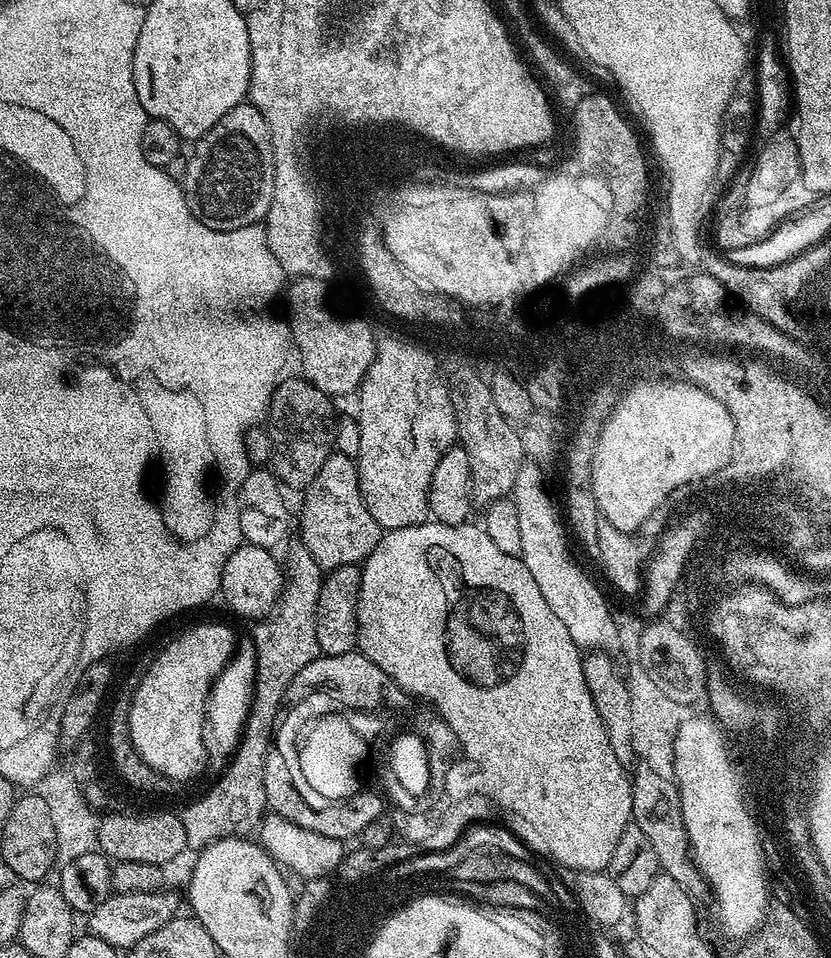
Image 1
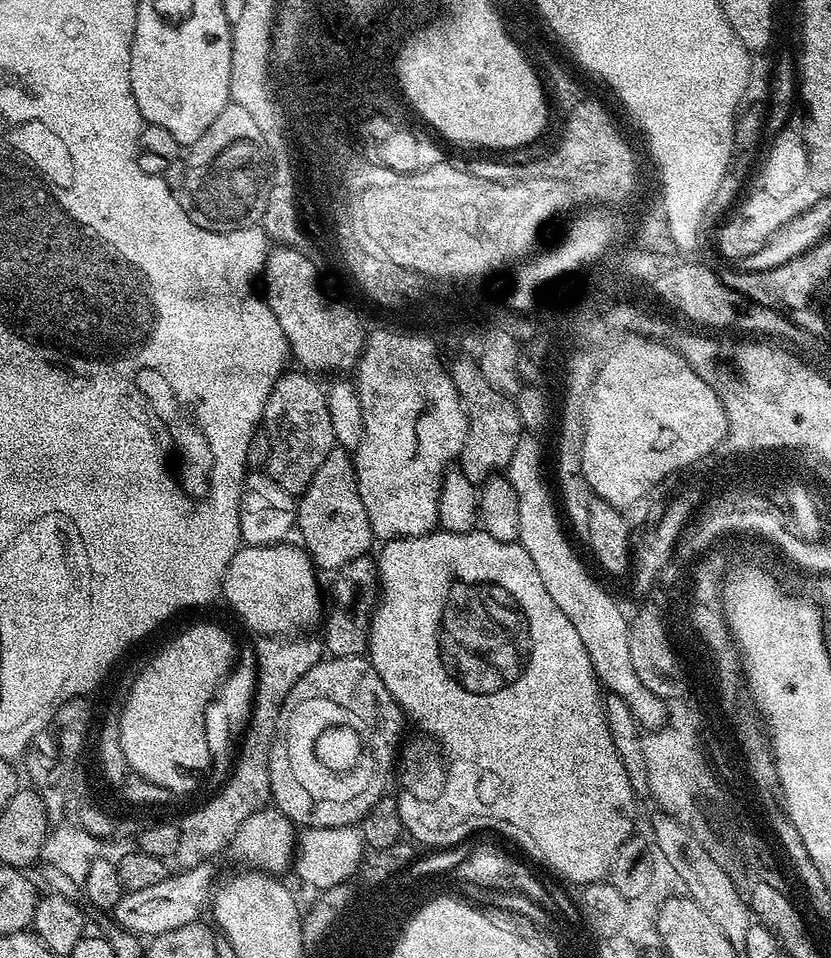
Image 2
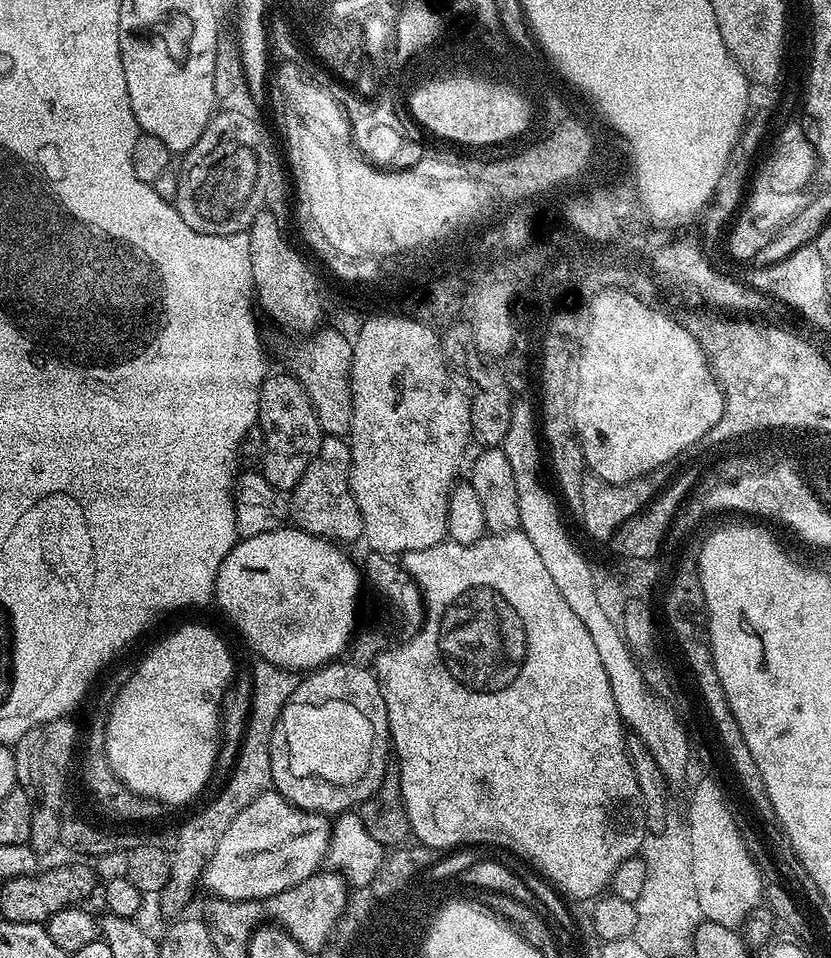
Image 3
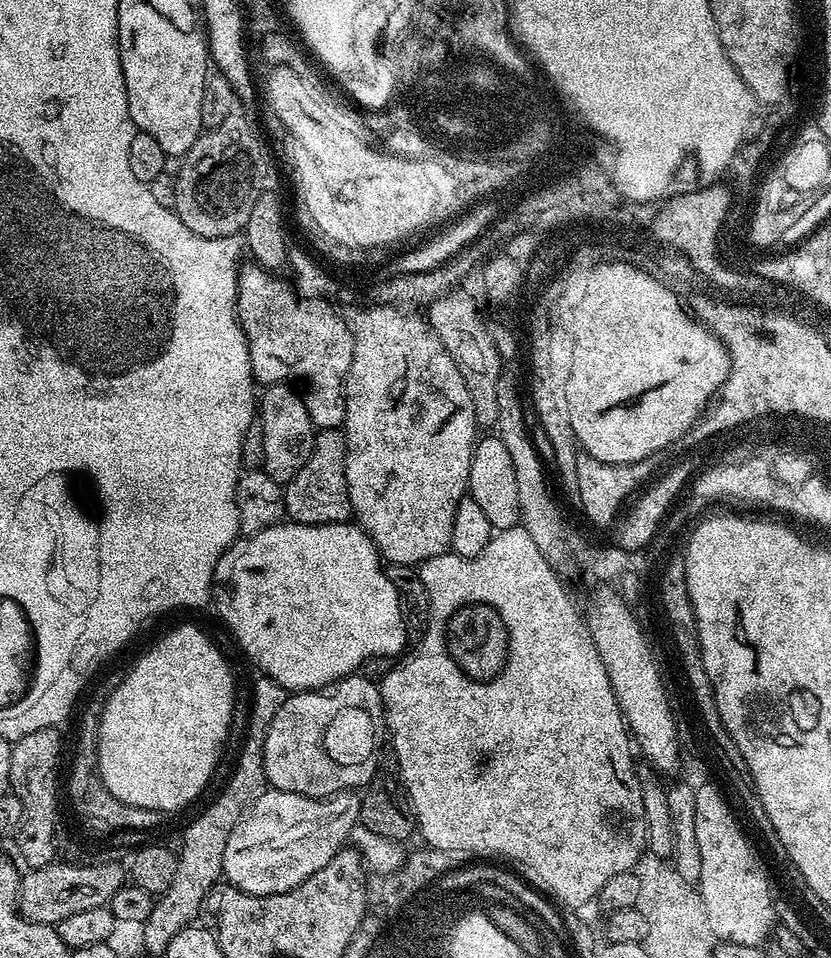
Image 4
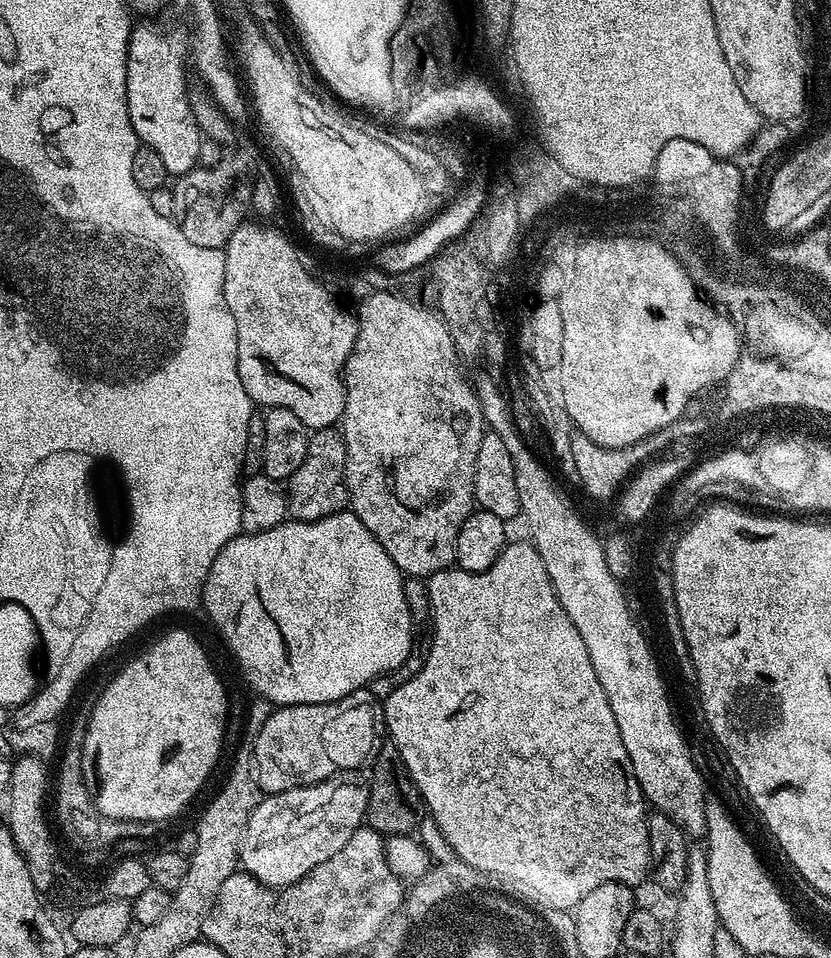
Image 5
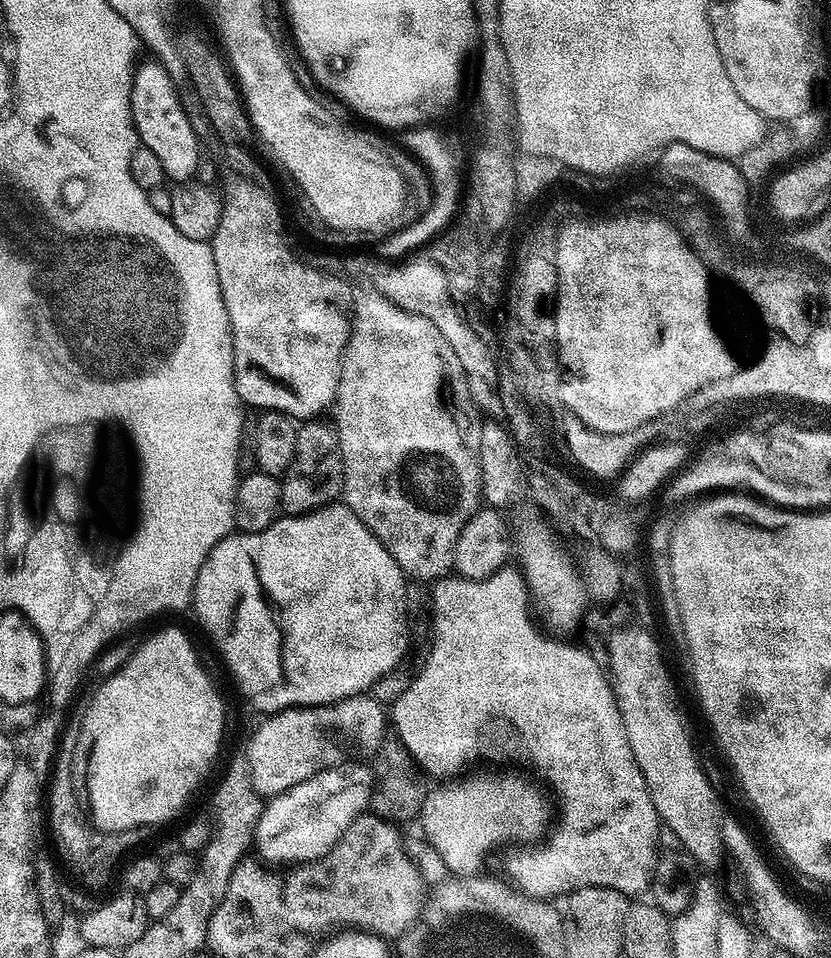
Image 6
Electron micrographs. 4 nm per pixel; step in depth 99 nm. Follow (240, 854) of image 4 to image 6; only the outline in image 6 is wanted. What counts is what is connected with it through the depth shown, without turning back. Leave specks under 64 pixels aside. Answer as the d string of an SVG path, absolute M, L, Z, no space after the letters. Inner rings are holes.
M364 762L335 764L333 768L314 774L306 782L298 782L298 786L290 786L290 790L271 797L258 818L254 844L257 849L260 847L259 859L278 866L295 866L325 856L336 845L338 838L346 834L350 825L369 811L371 802L372 770Z

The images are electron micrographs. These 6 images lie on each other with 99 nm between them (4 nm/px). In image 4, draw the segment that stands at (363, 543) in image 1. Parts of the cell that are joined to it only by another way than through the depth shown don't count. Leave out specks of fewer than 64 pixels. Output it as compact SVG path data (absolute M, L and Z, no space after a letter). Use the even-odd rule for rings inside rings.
M321 428L317 431L310 458L306 458L306 466L302 466L302 470L298 470L298 474L294 474L294 478L284 488L284 510L289 521L298 524L343 524L353 515L346 486L347 453L348 444L344 440L343 431L334 428Z

